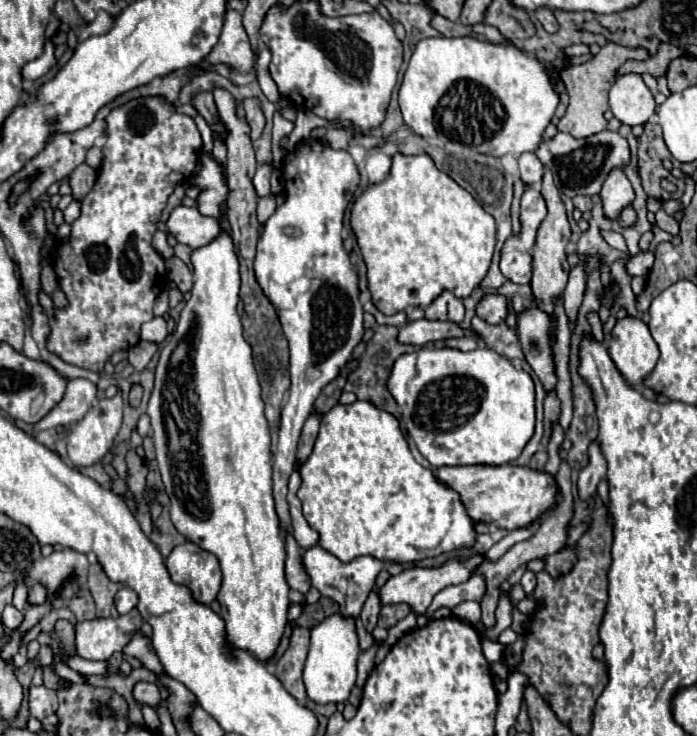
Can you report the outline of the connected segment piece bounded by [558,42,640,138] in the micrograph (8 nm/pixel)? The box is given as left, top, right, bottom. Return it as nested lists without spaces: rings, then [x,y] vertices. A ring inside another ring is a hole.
[[[608,42],[590,62],[580,64],[580,66],[566,66],[564,70],[560,70],[560,80],[564,82],[568,90],[570,104],[564,118],[560,118],[558,122],[558,130],[568,132],[574,138],[588,138],[590,134],[602,132],[608,124],[604,118],[604,112],[608,110],[608,90],[616,80],[616,70],[620,64],[624,64],[630,58],[638,60],[638,54],[640,52],[636,48],[626,48],[614,42]]]

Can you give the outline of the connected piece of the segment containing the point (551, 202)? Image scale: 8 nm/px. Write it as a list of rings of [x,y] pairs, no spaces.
[[[544,170],[542,196],[544,196],[546,206],[548,206],[548,216],[544,218],[544,222],[538,228],[538,238],[536,238],[536,246],[534,246],[534,274],[532,274],[530,286],[532,286],[534,298],[538,300],[538,306],[542,306],[542,310],[552,314],[552,310],[554,310],[552,302],[558,294],[564,292],[566,282],[568,282],[570,266],[568,266],[568,260],[566,260],[566,244],[570,240],[570,224],[568,224],[566,210],[564,210],[564,204],[560,200],[560,192],[554,186],[550,170]]]

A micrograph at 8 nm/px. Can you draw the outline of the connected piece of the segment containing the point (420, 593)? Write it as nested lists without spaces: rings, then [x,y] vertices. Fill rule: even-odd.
[[[472,554],[472,556],[466,556],[466,558],[450,558],[450,560],[446,560],[442,566],[438,566],[438,568],[422,568],[422,566],[408,568],[408,570],[400,572],[398,576],[392,576],[392,578],[380,588],[382,604],[398,604],[398,602],[410,604],[412,610],[418,614],[418,626],[424,626],[424,624],[428,622],[426,616],[424,616],[424,612],[426,612],[426,608],[430,606],[432,598],[434,598],[440,590],[444,590],[446,586],[466,582],[466,580],[482,566],[484,560],[486,560],[486,556],[482,556],[482,554]]]

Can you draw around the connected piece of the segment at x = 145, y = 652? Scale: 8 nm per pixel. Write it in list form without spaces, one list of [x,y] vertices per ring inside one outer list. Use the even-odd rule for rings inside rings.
[[[138,632],[138,634],[132,638],[132,642],[124,648],[124,654],[130,654],[130,656],[138,658],[148,670],[152,670],[152,672],[156,672],[156,674],[162,674],[162,672],[164,672],[162,664],[158,662],[158,656],[156,656],[154,650],[152,650],[150,638],[142,636],[140,632]]]

